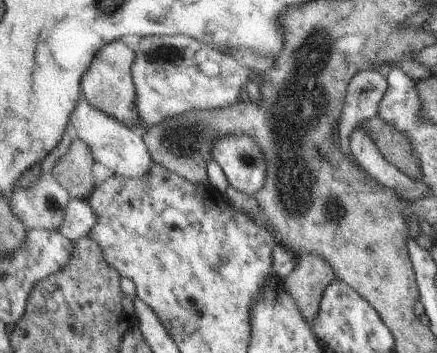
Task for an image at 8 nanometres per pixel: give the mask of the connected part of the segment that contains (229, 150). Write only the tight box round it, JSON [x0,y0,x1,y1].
[211,134,267,197]

